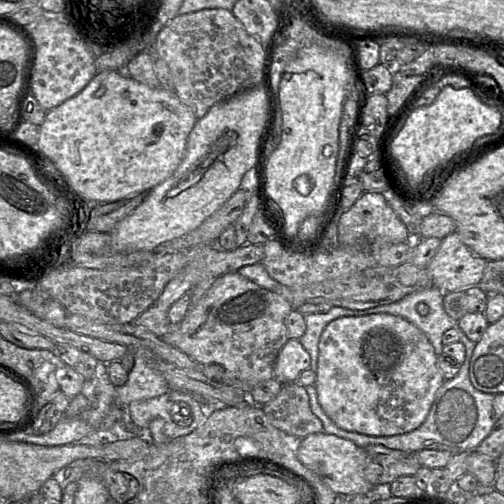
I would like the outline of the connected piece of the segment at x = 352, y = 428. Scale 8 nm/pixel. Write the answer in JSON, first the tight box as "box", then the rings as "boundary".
{"box":[314,313,445,437],"boundary":[[[376,313],[339,317],[324,328],[318,349],[314,384],[318,401],[346,431],[382,437],[417,429],[445,381],[426,334],[401,316]]]}

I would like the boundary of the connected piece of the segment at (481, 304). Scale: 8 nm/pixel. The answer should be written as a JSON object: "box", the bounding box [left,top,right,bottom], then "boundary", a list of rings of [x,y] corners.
{"box":[443,286,489,321],"boundary":[[[471,286],[448,292],[443,297],[444,309],[456,321],[470,313],[484,314],[489,295],[480,286]]]}

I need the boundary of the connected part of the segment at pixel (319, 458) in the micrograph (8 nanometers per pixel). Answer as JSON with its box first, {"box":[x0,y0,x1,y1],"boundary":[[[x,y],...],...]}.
{"box":[297,432,375,494],"boundary":[[[324,432],[310,434],[301,439],[297,457],[336,494],[366,493],[375,486],[365,476],[364,448],[358,447],[348,439]]]}

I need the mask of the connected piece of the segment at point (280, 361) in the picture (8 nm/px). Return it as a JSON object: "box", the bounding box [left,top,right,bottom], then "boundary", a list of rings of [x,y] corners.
{"box":[273,339,311,384],"boundary":[[[288,339],[274,363],[273,377],[283,384],[296,382],[299,375],[310,368],[311,358],[299,339]]]}

